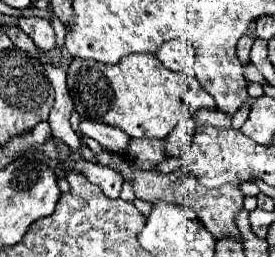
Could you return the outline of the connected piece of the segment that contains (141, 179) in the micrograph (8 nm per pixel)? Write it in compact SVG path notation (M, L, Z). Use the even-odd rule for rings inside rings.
M103 153L103 155L95 155L97 161L101 165L113 167L117 169L125 179L133 181L133 191L135 197L145 199L149 203L153 201L167 201L167 203L177 203L177 205L185 205L189 209L193 209L199 217L199 221L205 225L205 229L209 229L209 233L213 233L215 237L223 237L223 235L233 235L237 239L241 239L239 229L235 227L235 213L243 207L243 193L239 187L217 187L217 189L207 189L203 185L197 185L195 179L191 179L189 175L185 175L183 171L175 171L175 173L155 173L155 171L133 171L127 157L117 155L117 153Z

